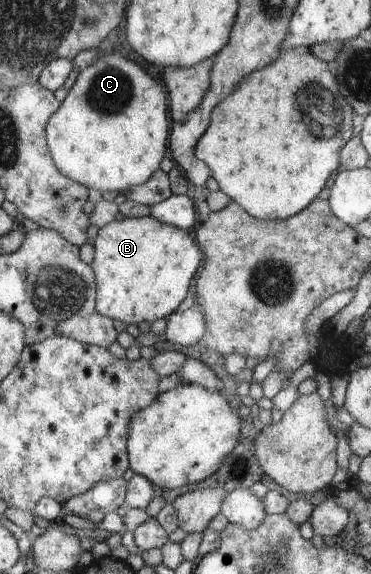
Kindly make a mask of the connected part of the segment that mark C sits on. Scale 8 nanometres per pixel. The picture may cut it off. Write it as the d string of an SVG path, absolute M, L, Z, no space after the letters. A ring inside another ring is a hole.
M108 54L81 70L68 95L45 128L47 145L54 164L81 185L100 192L116 190L122 193L129 186L148 181L160 168L168 150L168 108L164 88L136 62L122 54Z

